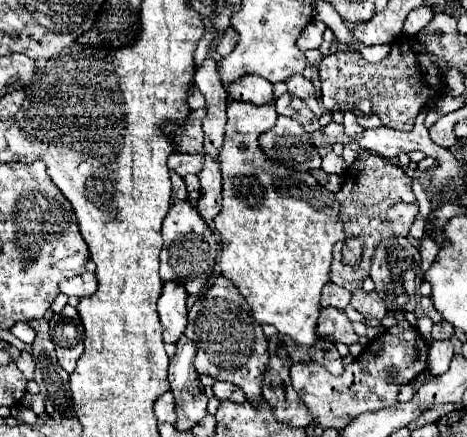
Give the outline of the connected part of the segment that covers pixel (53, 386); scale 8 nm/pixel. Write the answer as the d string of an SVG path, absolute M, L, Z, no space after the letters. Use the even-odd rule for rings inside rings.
M49 308L43 318L31 320L31 328L37 332L37 338L33 342L33 358L35 358L35 382L39 384L39 392L45 398L47 414L53 418L67 418L73 414L71 394L69 394L69 374L59 366L53 342L47 332L47 322L51 320L53 310Z

